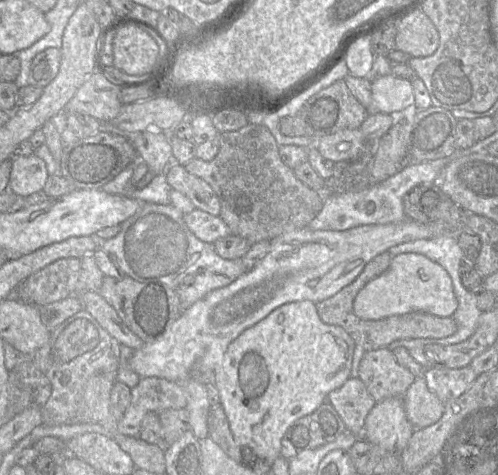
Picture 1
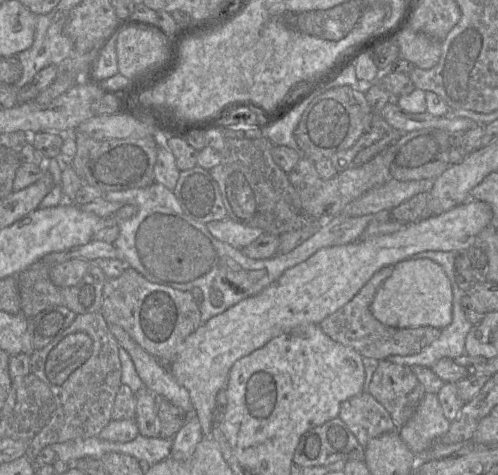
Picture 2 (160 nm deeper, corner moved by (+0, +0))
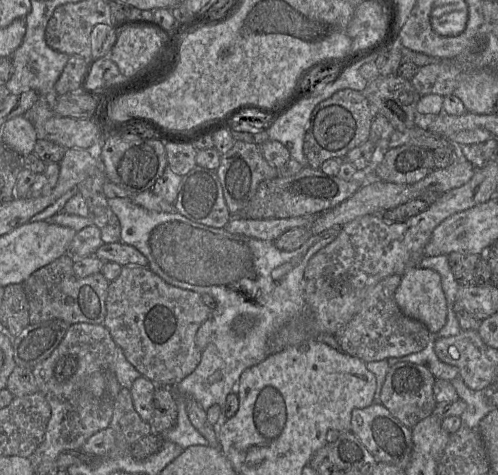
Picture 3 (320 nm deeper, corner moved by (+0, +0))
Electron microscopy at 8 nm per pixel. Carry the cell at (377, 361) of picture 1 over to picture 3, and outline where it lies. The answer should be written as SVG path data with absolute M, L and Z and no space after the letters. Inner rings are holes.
M399 362L391 366L383 383L380 402L406 427L413 428L418 422L430 416L436 406L433 385L436 378L424 365Z

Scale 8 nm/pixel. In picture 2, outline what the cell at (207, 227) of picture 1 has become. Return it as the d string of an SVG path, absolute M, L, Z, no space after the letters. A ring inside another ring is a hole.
M230 217L208 222L206 227L215 238L239 249L243 249L265 233L260 228L243 225Z

